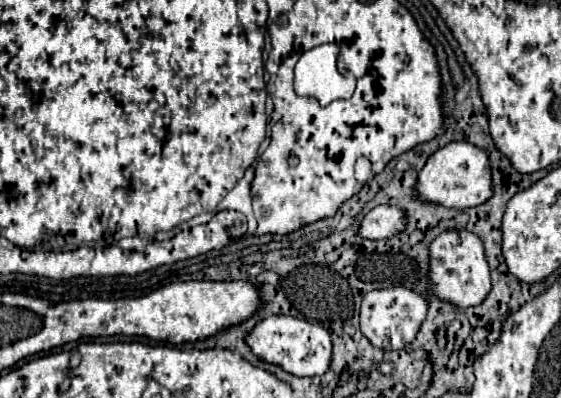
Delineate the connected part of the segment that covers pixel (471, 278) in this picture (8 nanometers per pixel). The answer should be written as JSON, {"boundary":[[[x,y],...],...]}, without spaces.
{"boundary":[[[443,232],[437,236],[431,246],[431,270],[429,276],[435,284],[435,294],[457,306],[477,306],[491,290],[489,266],[483,256],[483,244],[471,232]]]}

